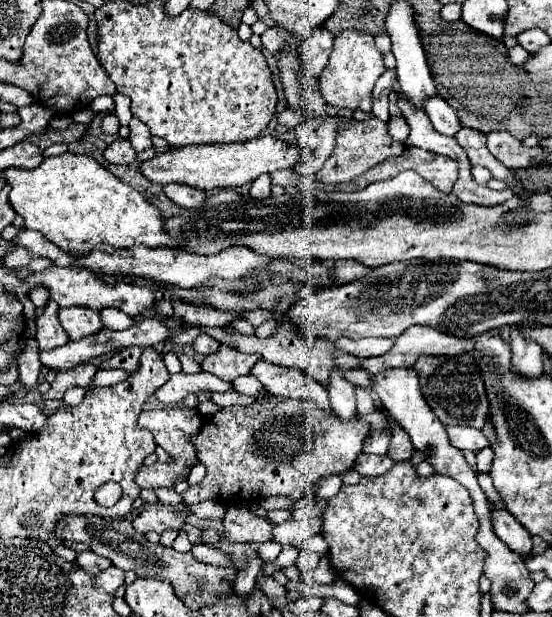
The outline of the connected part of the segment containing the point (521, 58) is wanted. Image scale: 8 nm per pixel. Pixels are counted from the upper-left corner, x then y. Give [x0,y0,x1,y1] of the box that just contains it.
[508,45,532,65]

